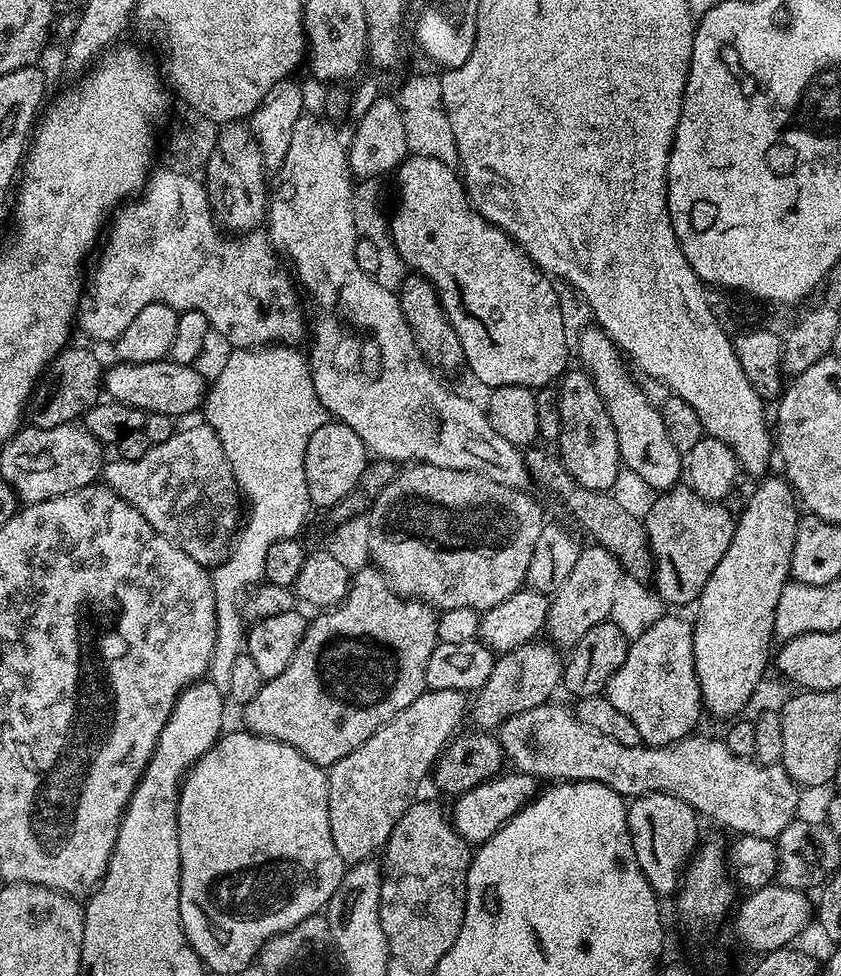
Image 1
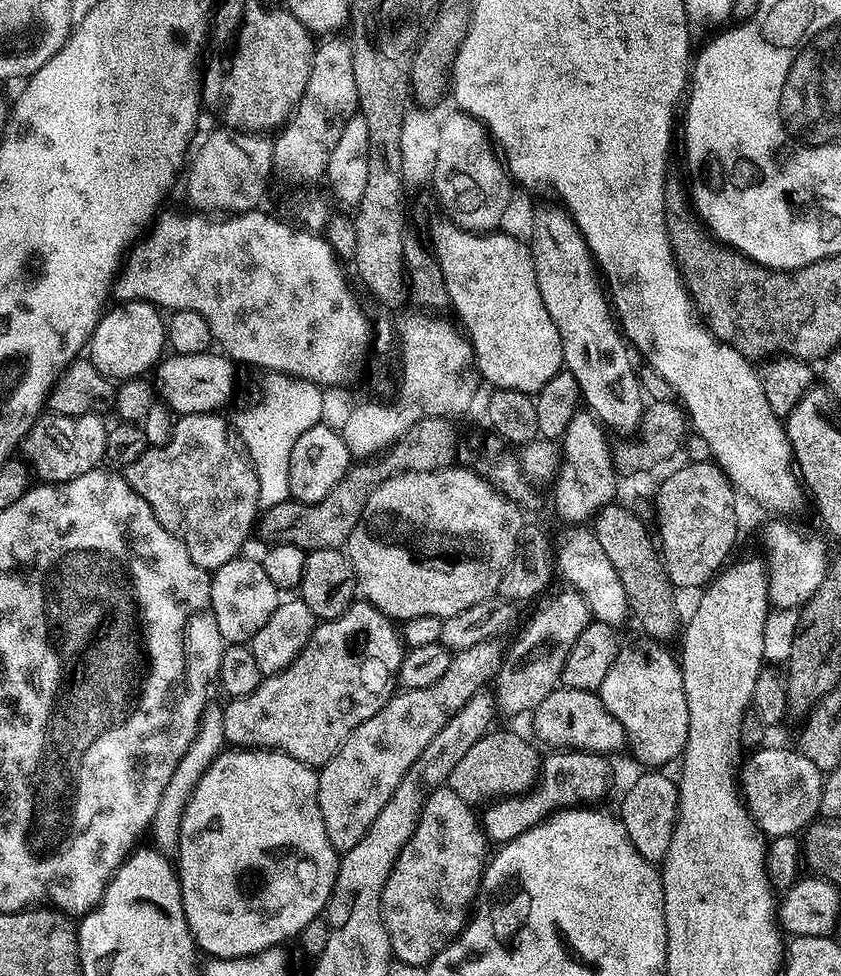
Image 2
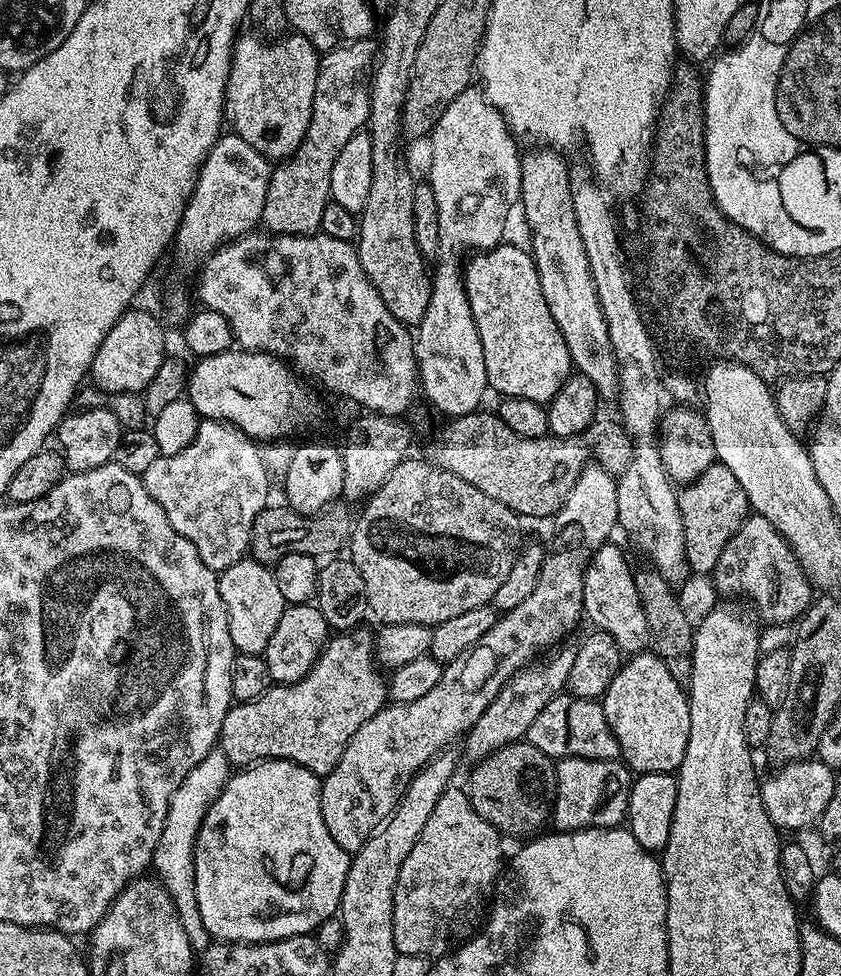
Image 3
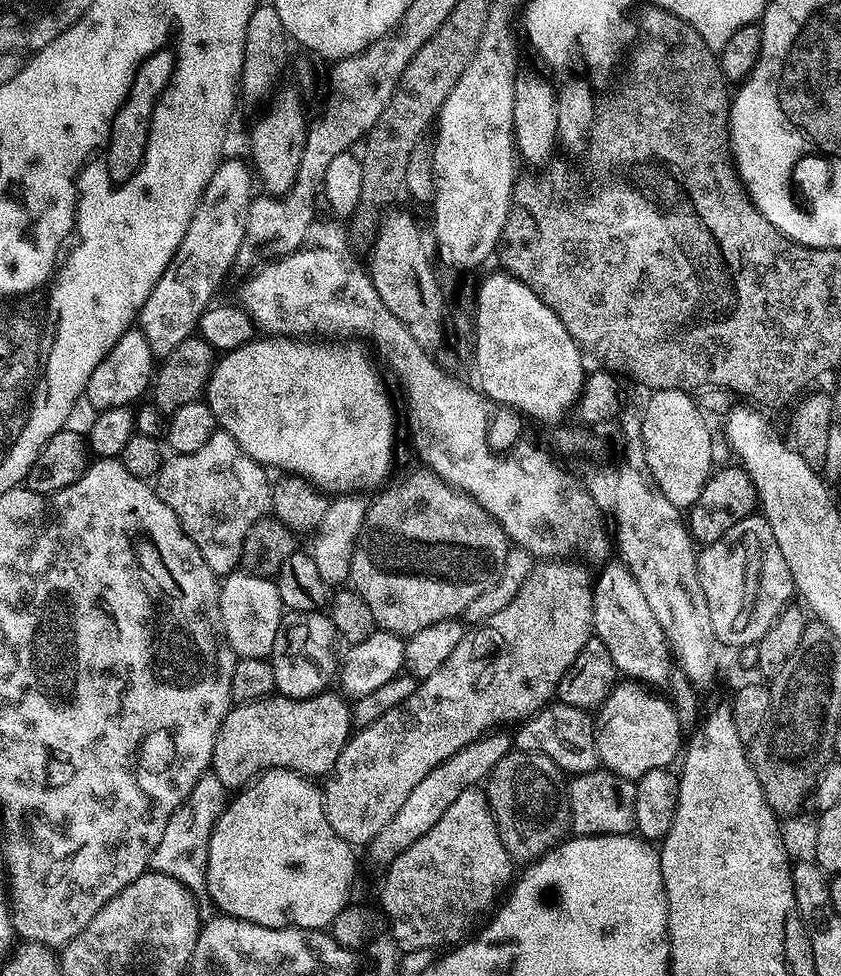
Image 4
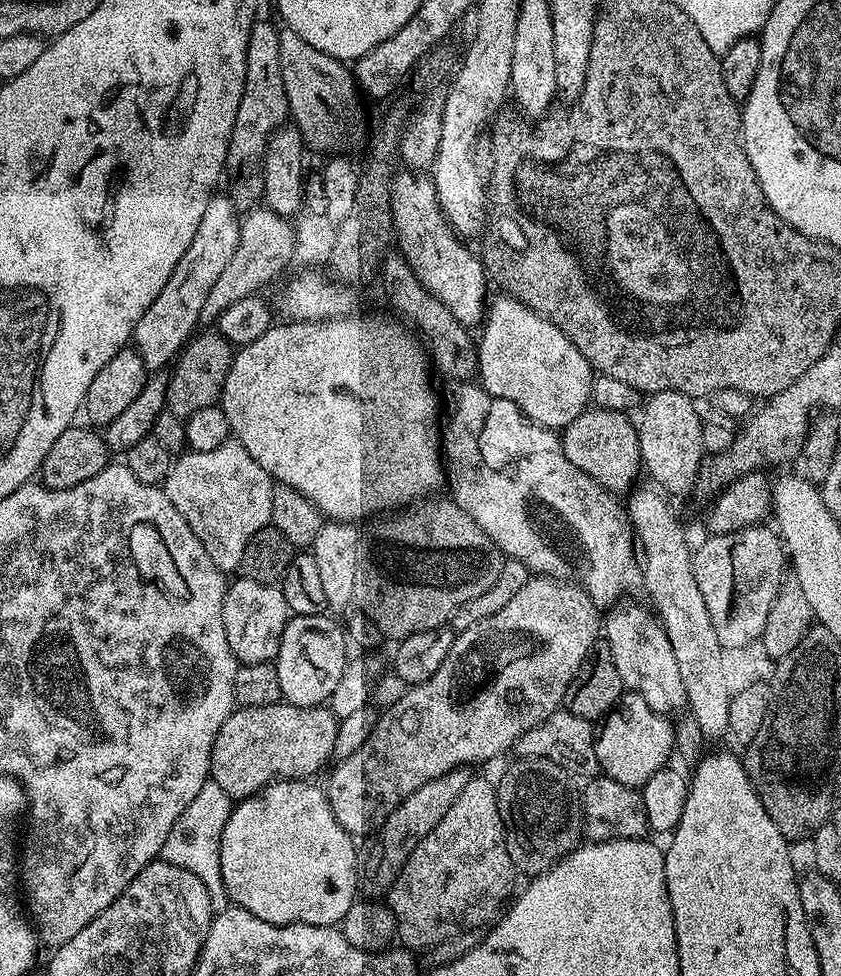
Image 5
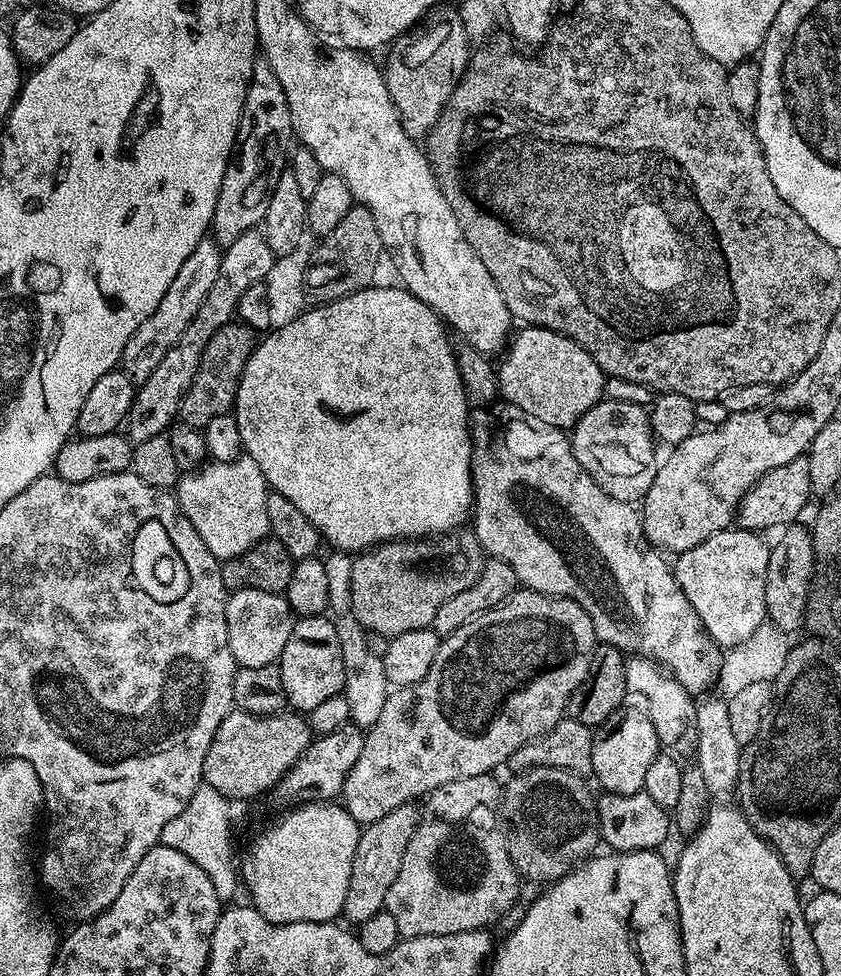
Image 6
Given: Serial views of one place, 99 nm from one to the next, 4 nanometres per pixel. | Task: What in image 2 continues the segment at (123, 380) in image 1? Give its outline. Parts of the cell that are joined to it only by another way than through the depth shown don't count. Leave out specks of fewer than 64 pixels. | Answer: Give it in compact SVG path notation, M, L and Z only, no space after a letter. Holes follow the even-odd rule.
M212 350L185 356L168 354L154 369L154 388L159 399L180 416L203 412L219 413L220 407L231 398L232 391L236 388L235 370L237 371L233 361Z

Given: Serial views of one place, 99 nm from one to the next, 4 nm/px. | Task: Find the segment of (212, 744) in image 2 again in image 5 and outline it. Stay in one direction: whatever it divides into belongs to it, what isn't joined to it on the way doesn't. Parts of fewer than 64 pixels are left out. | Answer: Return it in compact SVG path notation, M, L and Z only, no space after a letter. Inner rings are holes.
M209 778L202 786L202 790L198 790L198 795L191 800L190 806L186 806L186 810L178 814L178 822L170 826L170 834L166 834L166 842L159 855L159 859L170 862L170 866L182 866L182 870L190 870L190 874L194 874L194 878L198 878L202 886L206 886L206 894L210 894L213 913L225 912L230 906L226 886L222 882L220 847L222 830L226 830L226 822L233 807L233 796L226 794L226 790L218 786L218 782Z

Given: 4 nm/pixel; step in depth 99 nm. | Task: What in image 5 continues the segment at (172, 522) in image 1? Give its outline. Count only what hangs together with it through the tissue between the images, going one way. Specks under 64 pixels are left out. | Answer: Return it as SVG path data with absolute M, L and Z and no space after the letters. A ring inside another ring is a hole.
M234 438L214 450L188 450L177 455L162 487L170 502L174 502L174 510L186 518L198 542L202 542L202 550L210 554L210 562L225 574L239 569L246 542L250 542L258 530L271 525L273 478L250 458L246 446Z

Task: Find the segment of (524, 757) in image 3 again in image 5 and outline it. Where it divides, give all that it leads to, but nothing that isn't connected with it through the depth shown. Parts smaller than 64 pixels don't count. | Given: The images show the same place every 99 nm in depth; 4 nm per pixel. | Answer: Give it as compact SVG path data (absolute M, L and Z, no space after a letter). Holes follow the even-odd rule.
M516 758L513 761L496 784L496 801L504 823L504 845L513 869L517 873L525 872L528 878L535 878L580 847L584 836L584 813L580 807L578 788L572 785L573 777L562 766L542 758Z

